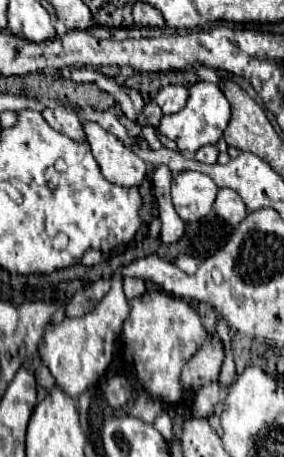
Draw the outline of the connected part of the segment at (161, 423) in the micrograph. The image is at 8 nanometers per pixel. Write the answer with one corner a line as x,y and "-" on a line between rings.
168,411
158,413
158,417
154,419
154,427
162,433
164,439
172,439
172,419
168,417

